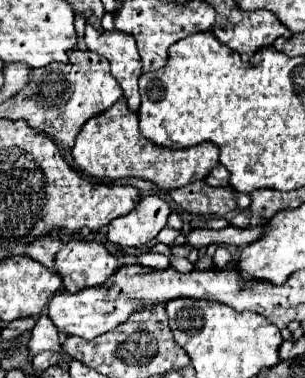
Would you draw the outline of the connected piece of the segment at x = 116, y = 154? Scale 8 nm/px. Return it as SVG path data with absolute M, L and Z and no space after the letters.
M121 98L109 110L93 116L75 138L73 160L83 174L95 178L145 178L155 182L163 190L175 190L187 186L197 180L205 180L209 172L219 164L219 150L209 144L191 146L189 150L161 150L161 146L153 146L147 138L141 136L137 126L137 114L129 112L127 102Z

